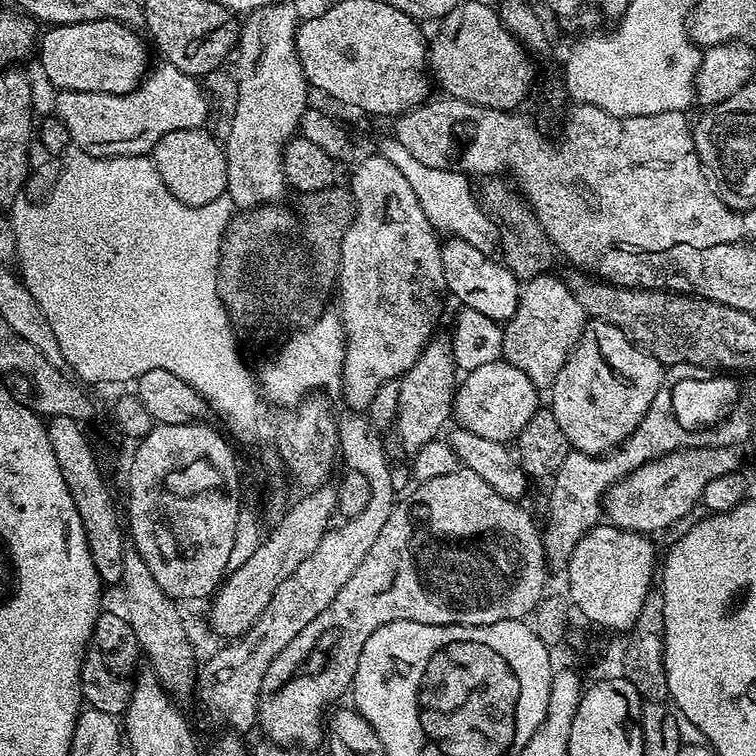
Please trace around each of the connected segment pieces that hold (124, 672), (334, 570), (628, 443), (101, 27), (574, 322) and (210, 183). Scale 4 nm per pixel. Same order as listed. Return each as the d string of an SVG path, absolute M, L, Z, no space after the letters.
M104 610L96 617L92 637L80 667L80 694L83 703L89 708L102 710L103 713L115 717L119 717L128 709L138 679L136 667L139 666L140 660L142 664L140 643L128 617L117 612Z
M348 414L338 424L338 456L348 463L347 467L358 474L366 474L366 482L370 482L370 502L366 502L366 510L362 514L345 519L341 528L329 527L322 538L318 550L274 590L274 598L270 598L270 606L262 610L262 614L254 622L254 626L243 636L233 639L225 648L220 648L208 661L203 661L198 672L198 696L204 708L216 720L225 724L225 729L236 734L245 734L257 727L256 715L262 690L262 678L266 670L270 670L270 662L334 602L338 590L346 586L348 576L358 570L362 558L374 546L382 526L386 526L386 518L390 518L392 508L398 502L396 484L392 481L390 462L382 450L380 436L370 427L367 419L360 414Z
M654 402L642 418L642 422L628 435L620 447L605 452L602 456L591 456L585 452L569 451L566 462L558 466L556 475L551 477L552 492L547 493L548 513L542 524L544 537L544 558L549 569L563 569L574 546L591 528L602 520L602 501L605 492L612 484L626 478L643 464L650 463L660 456L684 449L684 440L696 440L696 432L680 432L680 424L672 424L672 418L656 416Z
M89 18L77 24L58 24L45 32L38 40L40 68L56 90L125 96L139 87L150 71L143 42L133 29L116 20Z
M552 275L535 276L521 287L518 306L503 325L503 359L522 370L537 390L551 389L558 378L558 370L562 370L572 347L580 341L586 323L582 302L578 302L578 298L574 298L568 289L567 279L560 277L559 280Z
M204 128L174 130L161 138L150 153L156 172L166 182L166 190L186 206L206 206L228 190L224 144Z

